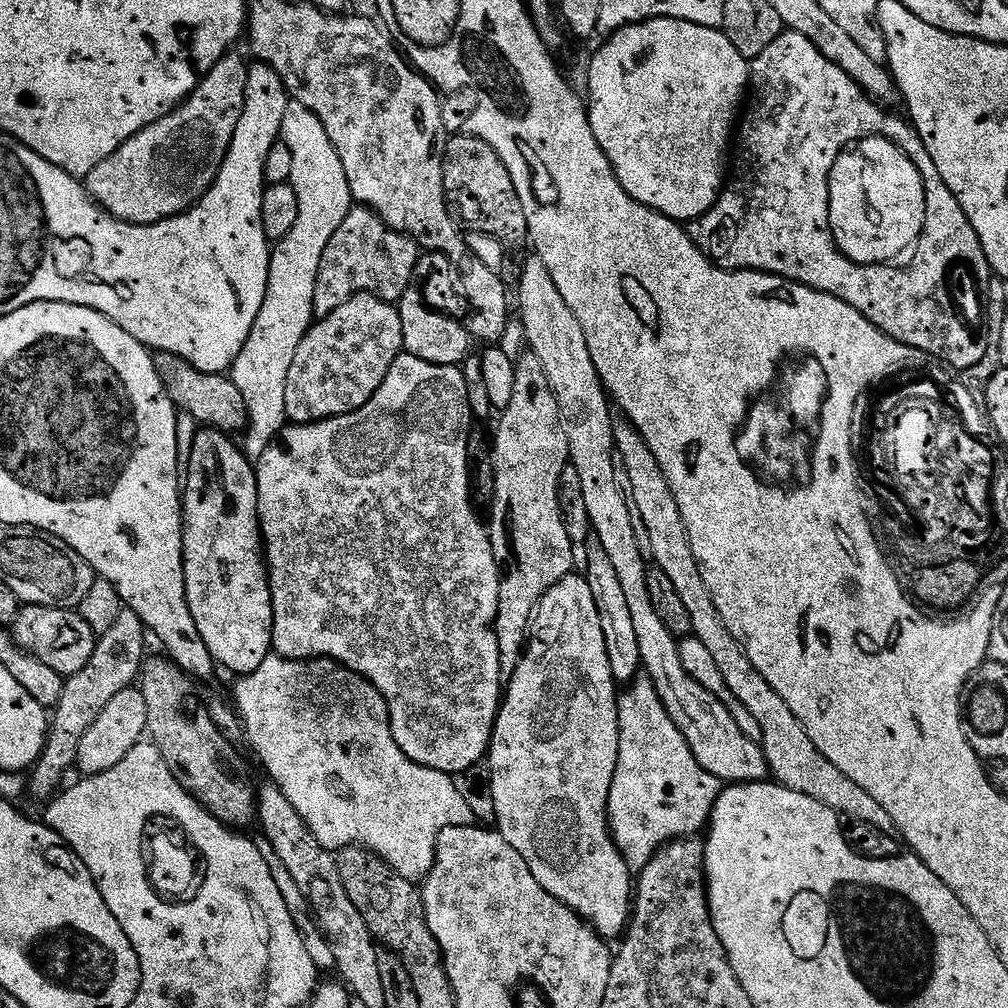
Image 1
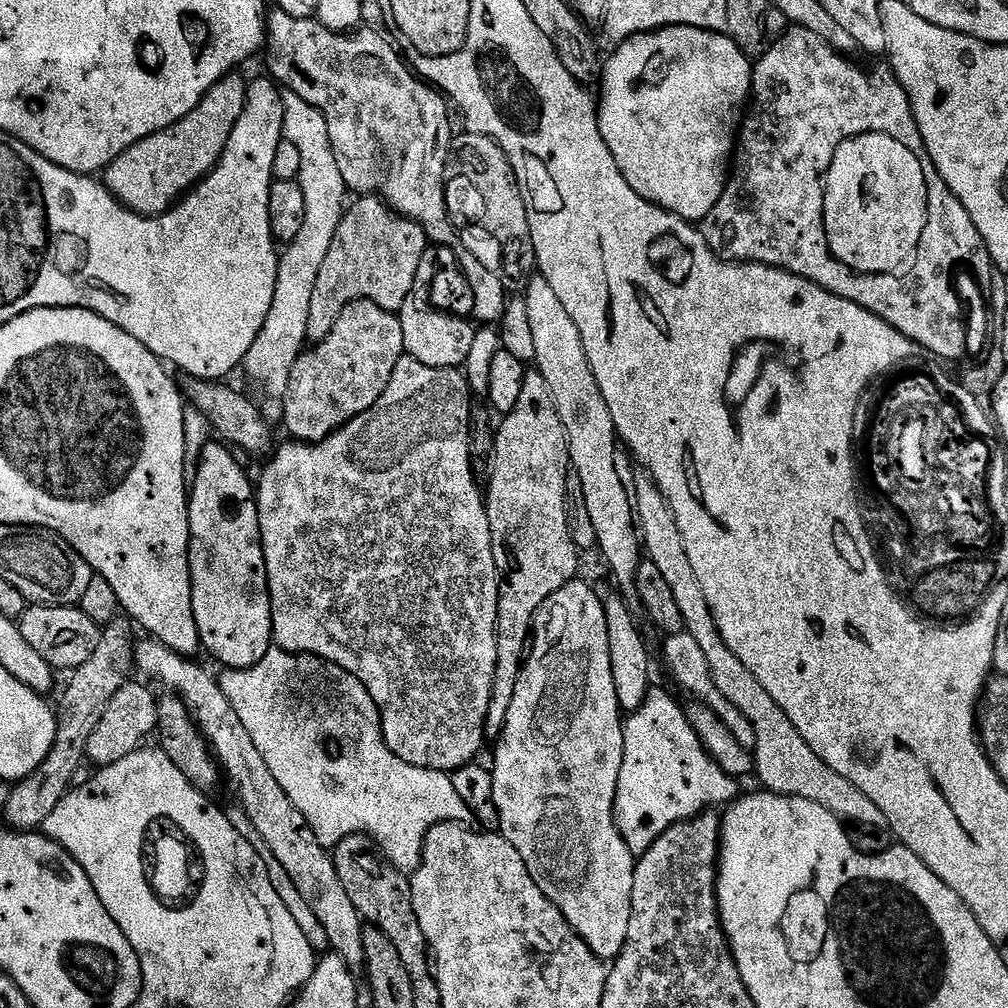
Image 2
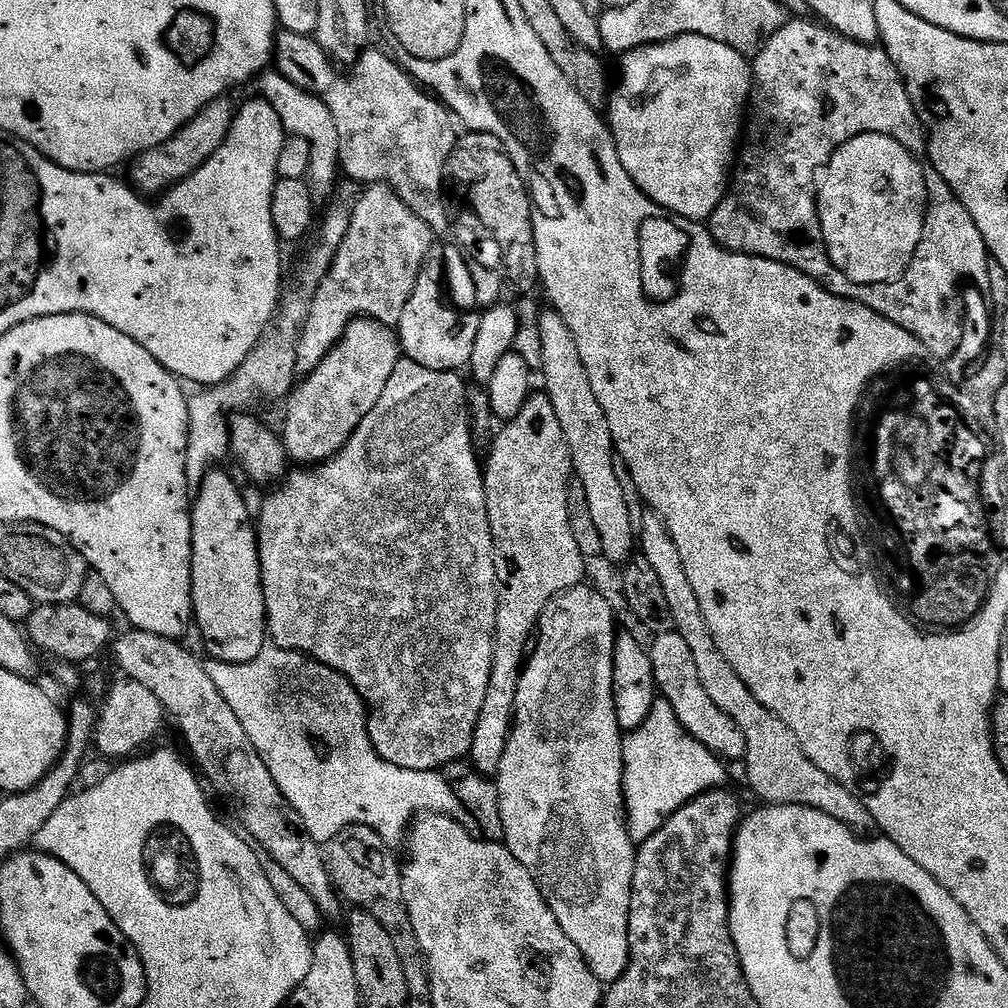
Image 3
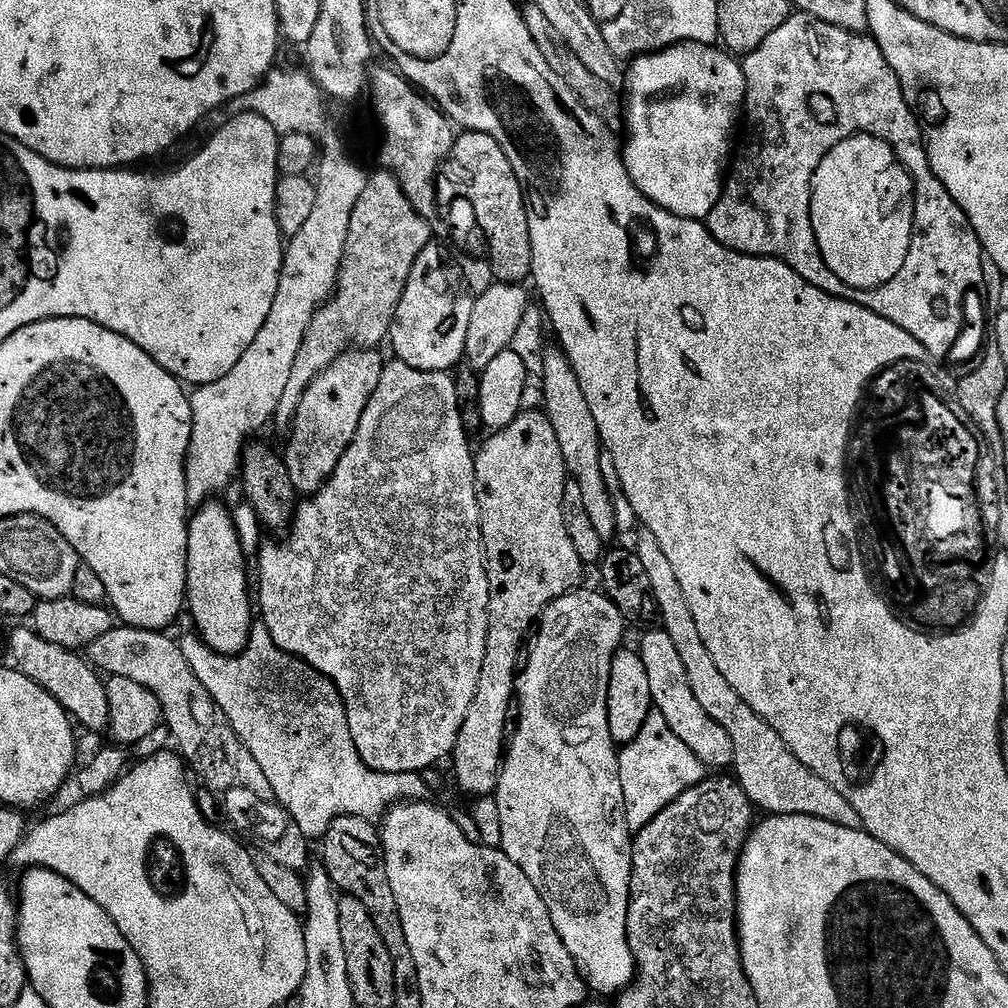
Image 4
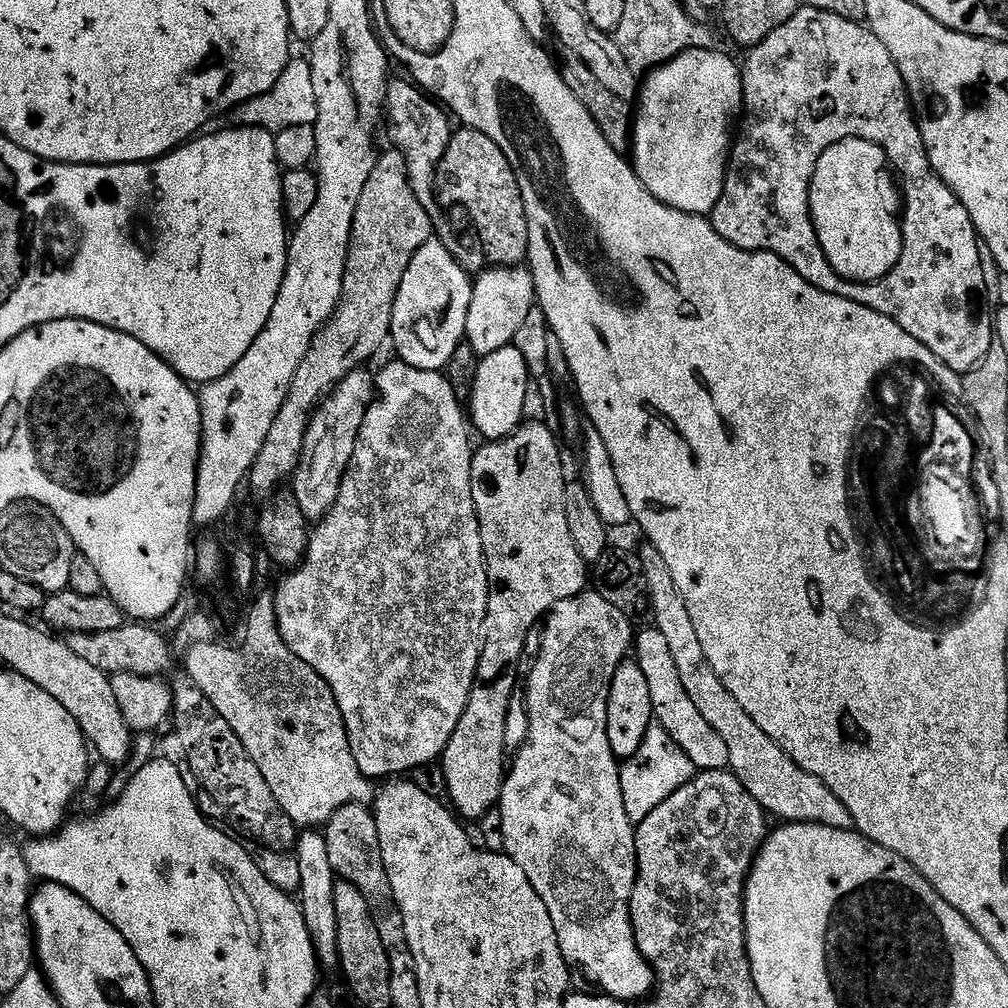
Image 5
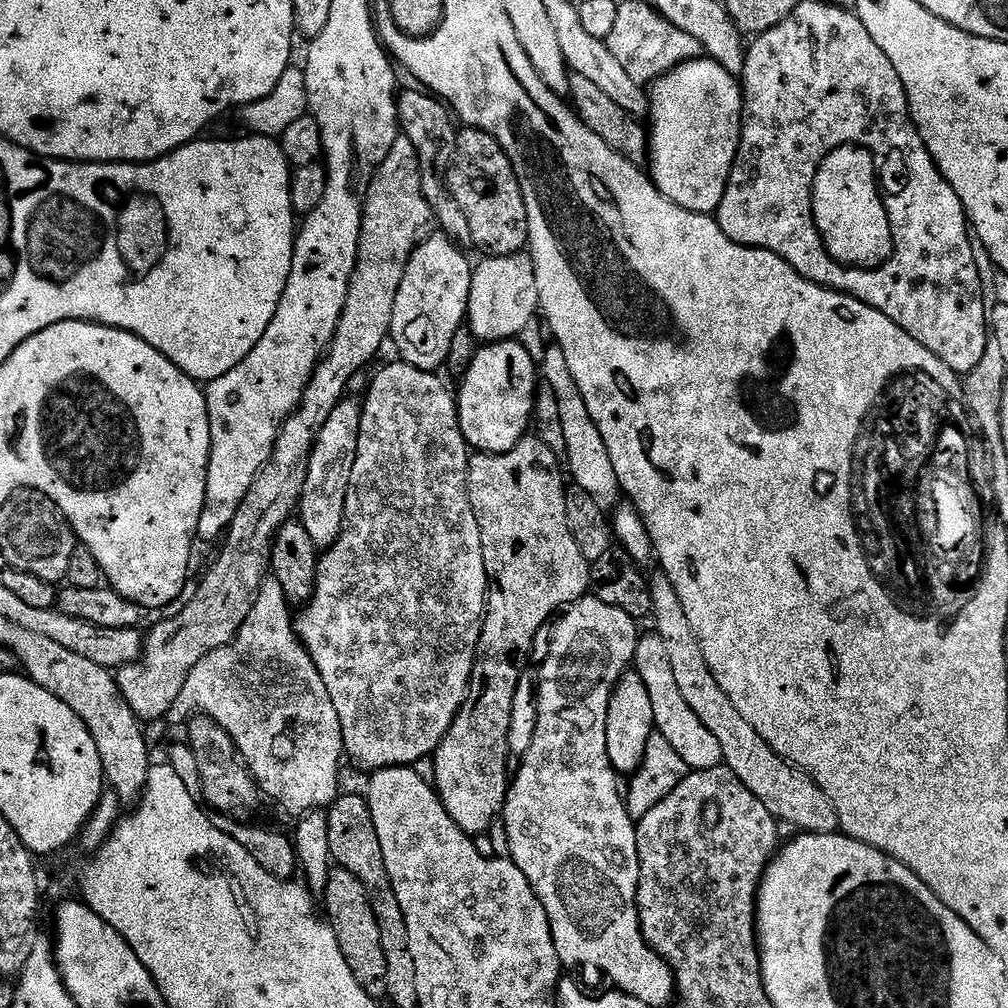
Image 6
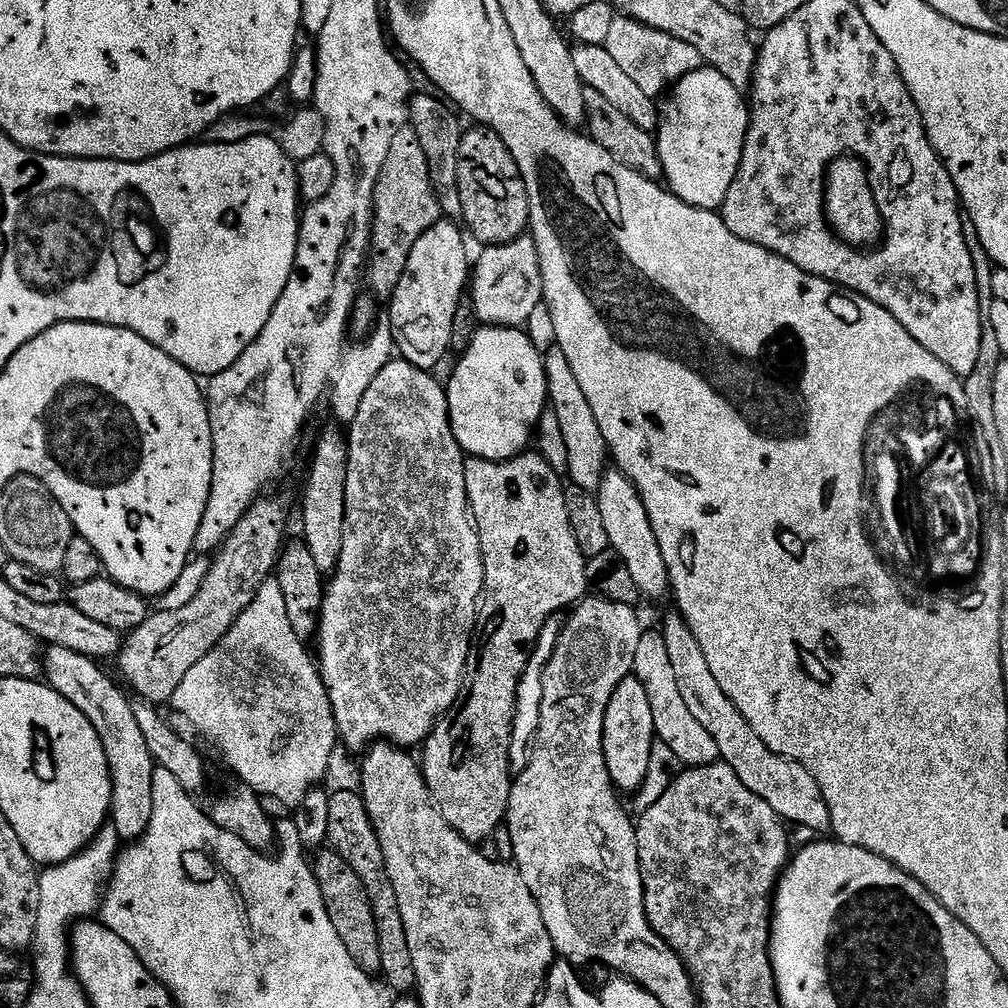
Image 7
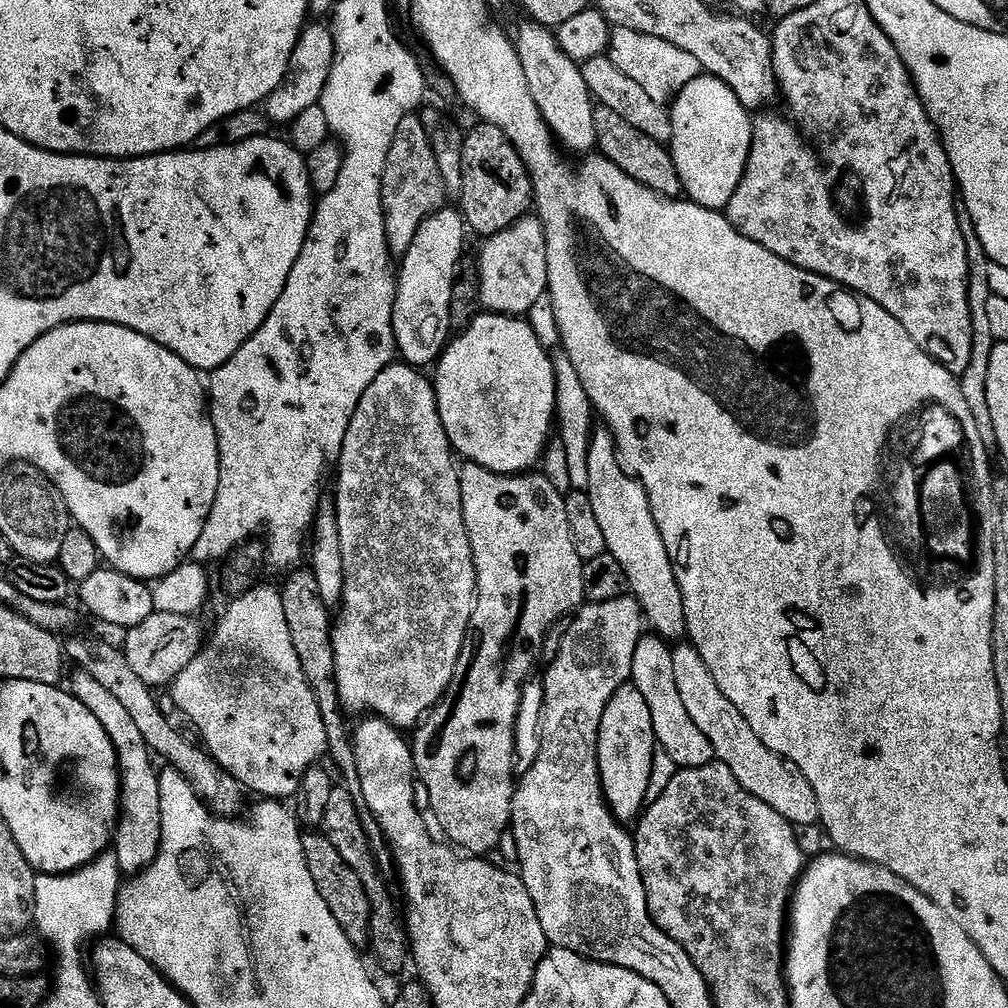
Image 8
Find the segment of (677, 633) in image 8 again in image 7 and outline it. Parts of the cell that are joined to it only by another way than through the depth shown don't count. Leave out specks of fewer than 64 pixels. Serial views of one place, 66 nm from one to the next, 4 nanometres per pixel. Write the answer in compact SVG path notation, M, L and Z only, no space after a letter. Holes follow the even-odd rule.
M619 470L605 471L596 501L602 510L602 522L606 526L608 547L620 555L622 562L626 562L626 570L630 570L641 597L648 599L649 596L652 600L660 600L664 595L667 597L670 585L666 558L662 558L658 538L654 538L654 526L650 526L646 506L632 481Z

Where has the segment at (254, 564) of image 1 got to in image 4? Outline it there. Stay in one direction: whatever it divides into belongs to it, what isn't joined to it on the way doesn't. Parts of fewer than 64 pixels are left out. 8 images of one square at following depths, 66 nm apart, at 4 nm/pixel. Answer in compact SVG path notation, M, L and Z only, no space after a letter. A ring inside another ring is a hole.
M204 502L200 512L193 511L188 522L188 595L186 608L192 611L195 631L208 647L223 656L237 656L248 646L254 623L254 596L248 593L248 560L244 557L244 544L236 529L236 520L224 504Z

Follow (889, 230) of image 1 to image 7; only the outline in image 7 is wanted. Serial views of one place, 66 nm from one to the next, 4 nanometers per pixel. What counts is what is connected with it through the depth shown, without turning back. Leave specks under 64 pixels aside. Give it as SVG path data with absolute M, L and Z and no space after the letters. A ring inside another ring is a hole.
M847 156L830 164L825 175L824 210L828 225L844 243L859 248L877 245L883 237L879 201L865 171L863 161Z

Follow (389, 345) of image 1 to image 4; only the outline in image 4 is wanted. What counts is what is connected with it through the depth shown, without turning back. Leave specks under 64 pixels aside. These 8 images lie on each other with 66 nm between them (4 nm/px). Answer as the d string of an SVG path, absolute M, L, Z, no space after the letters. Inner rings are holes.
M353 348L343 352L302 394L302 402L287 437L288 449L283 449L284 465L294 482L294 490L304 498L314 496L334 474L342 454L358 434L358 422L370 406L370 398L382 382L386 363L379 351Z

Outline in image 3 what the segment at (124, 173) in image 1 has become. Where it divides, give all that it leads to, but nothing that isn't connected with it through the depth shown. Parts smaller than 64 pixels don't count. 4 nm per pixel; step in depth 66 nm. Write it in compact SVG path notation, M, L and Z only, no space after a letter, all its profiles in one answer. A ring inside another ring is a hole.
M221 98L207 104L191 122L176 136L171 136L157 148L150 148L140 153L131 161L132 180L137 192L148 198L156 198L168 191L173 184L182 182L194 174L222 146L226 134L232 125L234 115L233 105L227 104L227 99Z

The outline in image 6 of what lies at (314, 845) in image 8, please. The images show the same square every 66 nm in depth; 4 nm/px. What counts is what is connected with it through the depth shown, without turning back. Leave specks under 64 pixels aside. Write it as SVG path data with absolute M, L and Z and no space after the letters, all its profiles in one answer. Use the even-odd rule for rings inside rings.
M333 866L326 882L326 890L322 893L322 908L338 938L342 958L346 958L346 966L350 966L350 974L358 978L358 986L362 986L366 994L370 994L378 1002L383 1001L388 995L386 954L382 950L382 934L378 934L378 918L374 918L374 910L368 901L366 886L362 886L362 882L358 882L358 878L350 874L350 870Z

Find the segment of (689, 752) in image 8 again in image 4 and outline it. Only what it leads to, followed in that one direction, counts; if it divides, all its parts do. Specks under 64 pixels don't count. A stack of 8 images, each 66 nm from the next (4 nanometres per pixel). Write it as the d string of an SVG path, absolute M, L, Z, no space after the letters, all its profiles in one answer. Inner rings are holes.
M656 626L653 632L648 632L640 640L638 651L642 658L642 666L646 666L646 674L650 677L650 694L655 711L666 718L670 730L678 734L698 754L698 758L708 770L728 770L732 768L734 758L734 742L730 742L730 734L702 710L698 698L694 698L694 690L690 690L690 678L686 678L686 666L682 666L682 657L674 646L674 638L665 632L663 627Z

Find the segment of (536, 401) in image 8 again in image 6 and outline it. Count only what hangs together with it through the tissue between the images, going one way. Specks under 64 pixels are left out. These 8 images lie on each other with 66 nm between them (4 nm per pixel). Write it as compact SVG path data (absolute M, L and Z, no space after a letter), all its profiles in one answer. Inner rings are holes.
M511 339L485 343L459 381L456 409L460 429L469 449L476 452L505 452L524 439L529 431L528 423L536 408L538 364L516 343L520 342Z

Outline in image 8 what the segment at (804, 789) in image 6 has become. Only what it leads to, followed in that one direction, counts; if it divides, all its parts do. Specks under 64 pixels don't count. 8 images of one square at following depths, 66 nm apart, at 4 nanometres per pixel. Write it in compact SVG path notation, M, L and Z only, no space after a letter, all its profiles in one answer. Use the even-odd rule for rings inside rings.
M680 642L672 648L674 658L674 683L678 685L678 694L686 706L690 718L694 718L694 726L710 738L710 746L716 751L716 760L721 764L730 766L734 778L754 798L766 802L770 810L778 810L782 818L786 818L797 829L803 830L811 824L820 824L820 811L818 798L814 798L814 786L806 782L801 772L796 771L791 764L780 759L778 754L771 752L764 745L762 738L750 730L750 722L742 718L738 706L722 694L718 682L706 670L706 662L698 654L698 650L691 643Z

